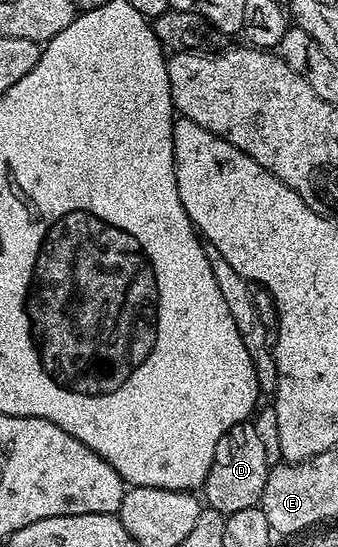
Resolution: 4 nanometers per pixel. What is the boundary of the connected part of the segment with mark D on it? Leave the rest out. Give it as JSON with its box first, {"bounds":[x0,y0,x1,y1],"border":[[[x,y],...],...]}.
{"bounds":[204,421,271,516],"border":[[[249,421],[236,423],[223,437],[219,437],[211,469],[205,478],[204,502],[224,516],[239,513],[239,509],[258,506],[263,497],[263,489],[267,485],[271,460],[265,452],[265,443],[261,440],[260,433],[251,424]]]}

